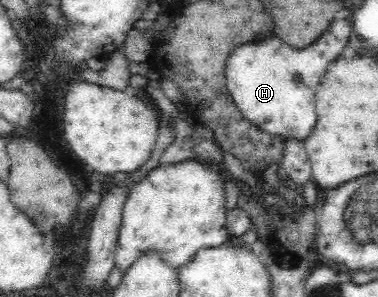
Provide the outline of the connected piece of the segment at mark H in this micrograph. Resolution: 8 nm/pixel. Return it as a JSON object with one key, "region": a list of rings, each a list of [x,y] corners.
{"region":[[[334,19],[320,38],[304,49],[291,48],[273,33],[263,41],[246,42],[233,48],[228,54],[225,77],[228,93],[241,116],[261,132],[282,140],[308,138],[318,120],[314,112],[316,88],[326,68],[344,52],[351,28],[346,20]]]}

